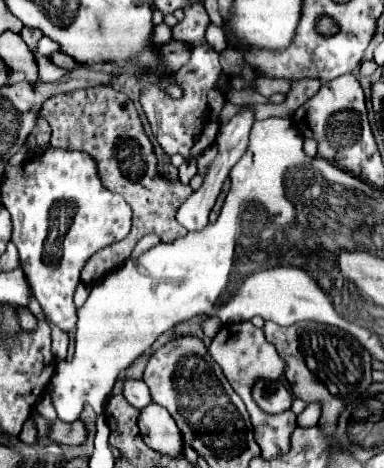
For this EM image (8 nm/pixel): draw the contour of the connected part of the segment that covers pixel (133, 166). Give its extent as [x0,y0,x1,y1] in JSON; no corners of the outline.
[39,84,191,284]

